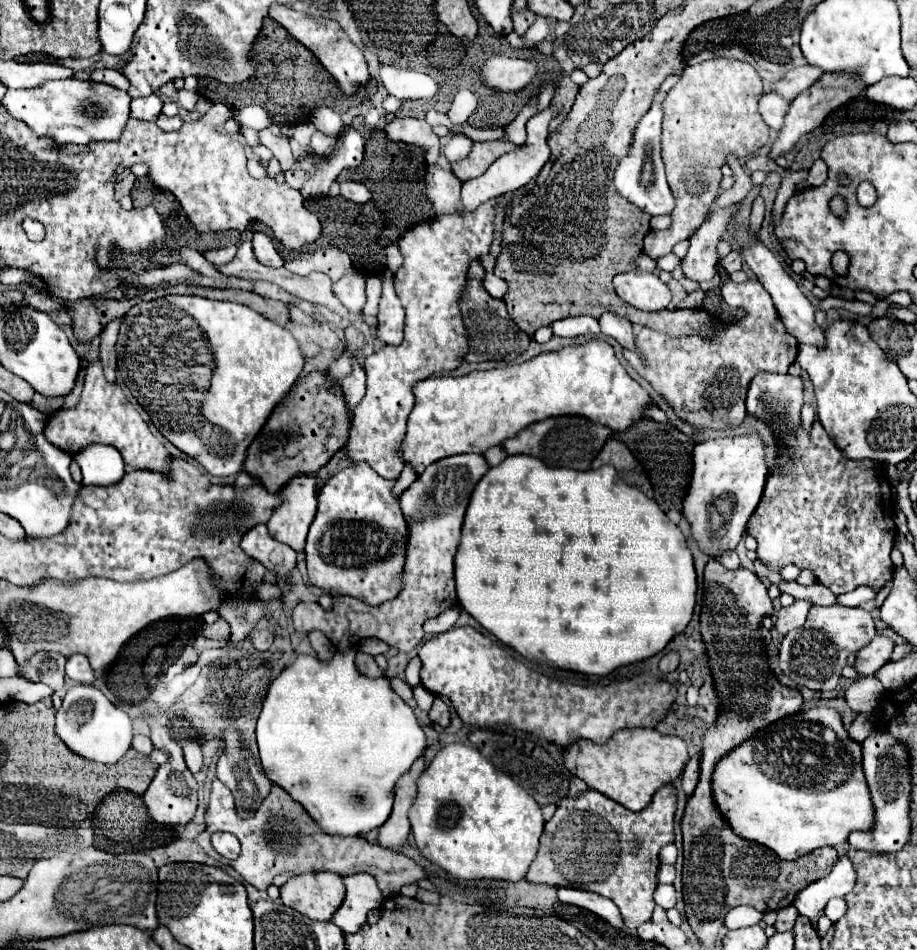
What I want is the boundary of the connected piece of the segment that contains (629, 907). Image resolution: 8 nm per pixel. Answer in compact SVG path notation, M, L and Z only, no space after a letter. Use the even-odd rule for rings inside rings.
M667 784L659 788L651 800L651 804L641 810L633 812L625 806L613 802L611 798L599 794L597 790L587 790L577 796L563 798L557 806L553 818L545 824L539 852L527 872L529 882L549 884L549 886L565 886L565 888L583 888L597 892L609 900L615 902L615 906L621 910L621 916L627 924L627 928L635 930L643 922L647 922L653 914L655 902L653 892L657 888L657 868L659 868L659 850L665 844L673 842L673 816L677 806L677 790L673 784Z

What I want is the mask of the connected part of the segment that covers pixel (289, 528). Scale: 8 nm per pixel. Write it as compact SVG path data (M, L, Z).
M297 476L279 494L283 504L267 522L269 534L275 540L291 546L295 552L303 552L307 530L317 508L315 476Z

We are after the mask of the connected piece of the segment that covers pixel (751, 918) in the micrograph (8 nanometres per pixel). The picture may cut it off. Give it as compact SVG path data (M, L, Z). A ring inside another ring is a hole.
M737 906L733 910L727 912L725 916L725 928L727 930L737 930L741 926L751 926L751 924L759 924L763 918L763 914L751 906Z

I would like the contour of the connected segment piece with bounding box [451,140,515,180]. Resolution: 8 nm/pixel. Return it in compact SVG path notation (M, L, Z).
M475 142L473 150L469 152L467 158L457 160L451 164L451 170L459 180L471 180L475 176L481 176L499 156L511 152L515 146L509 142Z

